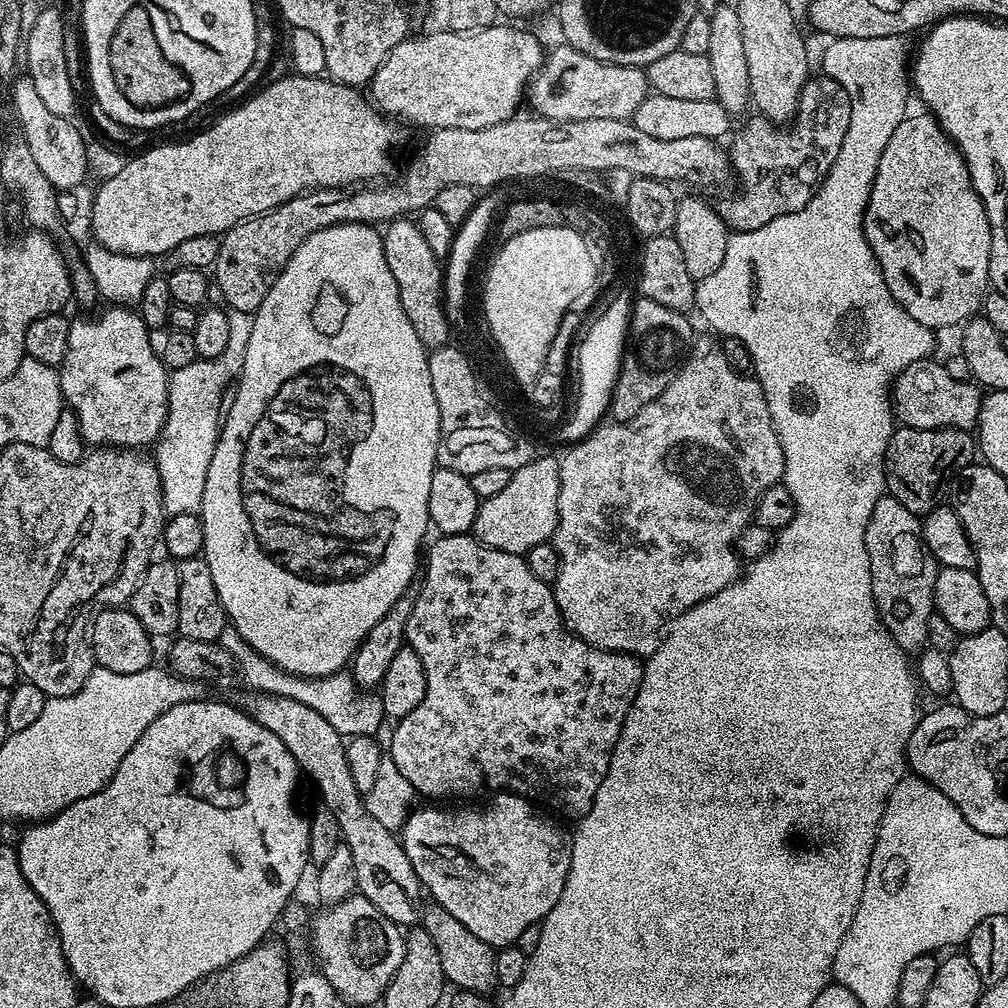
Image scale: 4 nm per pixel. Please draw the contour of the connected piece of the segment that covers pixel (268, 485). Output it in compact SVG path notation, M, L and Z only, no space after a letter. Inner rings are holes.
M335 224L310 234L310 238L306 238L306 242L302 242L302 246L292 249L292 256L286 262L282 274L278 274L274 286L270 286L270 294L266 294L266 298L262 298L262 306L258 306L258 310L254 314L254 330L250 333L250 343L246 345L246 362L238 377L238 383L235 385L235 388L237 387L236 397L233 398L232 405L230 405L230 400L226 411L223 413L220 441L217 442L214 454L210 458L210 470L206 470L206 490L202 490L202 502L198 513L200 521L204 524L202 558L206 562L206 566L210 566L210 578L214 578L214 590L218 590L220 605L224 607L225 617L230 621L230 624L236 628L242 639L257 654L264 656L277 668L289 672L291 675L319 678L321 676L334 676L341 670L347 669L358 650L358 646L366 638L366 634L370 634L370 630L374 630L374 626L378 622L382 622L382 618L386 618L386 614L392 609L394 602L398 602L409 591L408 587L411 586L412 579L414 579L413 584L417 579L418 565L422 560L422 549L426 544L424 535L430 532L428 519L430 478L438 467L436 455L440 445L440 415L438 414L438 402L434 398L434 386L430 378L428 354L429 349L425 348L423 342L418 338L418 334L414 334L414 326L410 326L410 318L406 318L406 310L402 310L402 302L398 298L398 282L394 278L394 274L390 274L390 266L386 266L384 237L381 229L370 224ZM308 364L338 366L341 373L344 374L335 376L332 380L319 380L318 378L317 380L288 380L288 376L296 376L296 372L300 372L300 368L308 368ZM356 400L368 400L368 412L364 412L364 408L360 408L360 412L356 412ZM348 412L356 412L356 416L364 416L364 420L368 420L368 428L372 428L372 432L368 432L368 440L364 440L364 444L360 444L360 452L356 452L356 444L352 444L352 428L360 428L360 424L356 424L356 416L348 416Z

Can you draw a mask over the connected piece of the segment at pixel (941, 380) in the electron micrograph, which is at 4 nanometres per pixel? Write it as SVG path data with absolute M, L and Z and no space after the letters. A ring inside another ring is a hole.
M919 360L900 372L893 384L892 405L895 419L914 429L973 429L978 423L984 394L973 381L951 378L941 361Z

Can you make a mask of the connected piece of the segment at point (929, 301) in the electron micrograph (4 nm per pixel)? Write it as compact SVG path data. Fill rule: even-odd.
M931 114L923 115L909 115L900 123L898 130L894 130L890 142L886 142L886 150L882 150L882 158L878 158L878 170L874 178L874 186L864 211L864 233L866 234L866 242L870 242L870 250L882 270L882 278L886 278L886 286L890 290L890 294L894 294L894 298L902 306L902 310L906 310L906 314L910 314L910 318L922 322L922 326L933 330L941 330L940 328L952 328L955 324L957 326L963 325L981 311L985 295L990 288L988 271L990 270L992 231L982 198L972 189L972 179L960 149L944 133L944 129L936 121L935 116Z

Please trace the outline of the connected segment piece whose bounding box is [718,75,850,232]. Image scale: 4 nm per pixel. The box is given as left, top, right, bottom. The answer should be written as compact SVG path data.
M821 75L819 79L809 78L804 84L796 115L787 126L755 118L741 130L740 136L731 137L731 165L738 180L744 183L744 192L733 200L722 201L718 211L732 232L758 230L758 226L766 226L774 218L802 210L830 166L834 166L834 158L842 150L842 138L850 130L850 98L844 87L830 77Z

